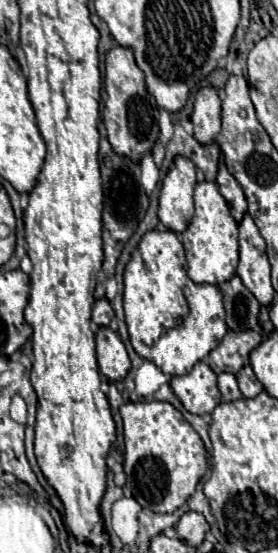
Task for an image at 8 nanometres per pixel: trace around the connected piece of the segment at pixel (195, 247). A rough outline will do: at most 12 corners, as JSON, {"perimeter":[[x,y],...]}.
{"perimeter":[[214,181],[180,239],[194,283],[236,273],[238,223]]}

